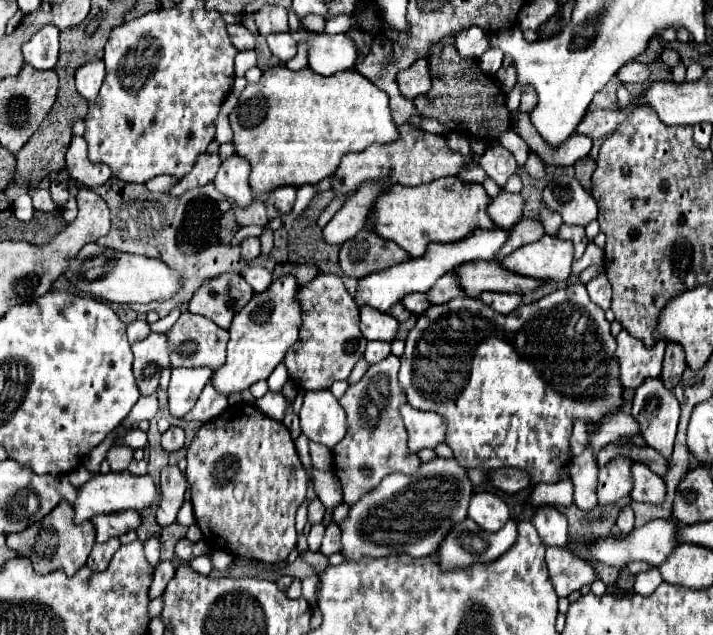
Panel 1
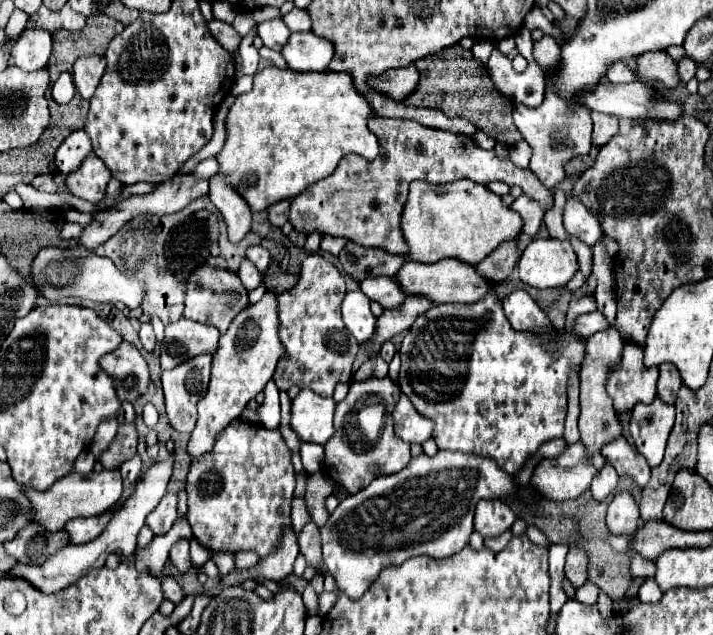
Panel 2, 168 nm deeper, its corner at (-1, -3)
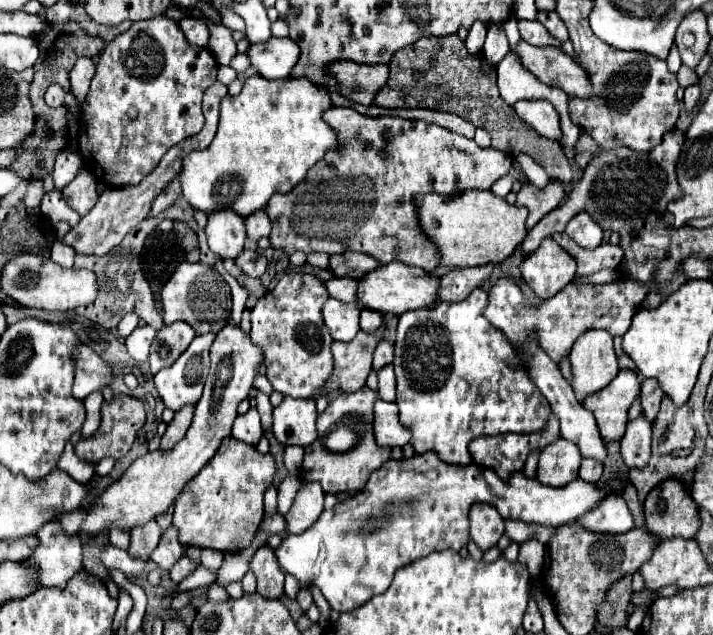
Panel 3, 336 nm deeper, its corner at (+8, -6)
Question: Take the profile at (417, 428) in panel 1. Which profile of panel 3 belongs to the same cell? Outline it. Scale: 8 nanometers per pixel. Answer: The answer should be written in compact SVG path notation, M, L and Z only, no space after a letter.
M376 400L374 406L374 438L378 446L404 446L410 440L410 432L398 422L396 402Z

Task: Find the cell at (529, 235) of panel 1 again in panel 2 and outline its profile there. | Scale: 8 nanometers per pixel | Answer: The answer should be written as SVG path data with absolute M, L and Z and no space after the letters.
M517 239L505 241L493 253L489 253L481 263L477 263L477 271L485 279L493 283L501 283L511 275L517 257L519 257L519 241Z

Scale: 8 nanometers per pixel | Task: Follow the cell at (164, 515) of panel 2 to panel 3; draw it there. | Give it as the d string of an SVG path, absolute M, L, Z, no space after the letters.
M156 520L148 522L146 526L134 528L130 532L130 546L128 546L128 554L132 558L142 558L148 560L152 550L158 546L160 542L160 526L156 524Z

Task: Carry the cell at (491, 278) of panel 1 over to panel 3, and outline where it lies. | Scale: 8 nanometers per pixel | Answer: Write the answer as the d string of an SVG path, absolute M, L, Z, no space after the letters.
M390 262L378 266L376 270L360 278L360 308L370 308L380 314L394 314L394 316L400 316L408 310L416 310L422 306L430 308L436 304L438 284L440 280L436 276L424 274L424 270L420 268L412 268L402 262Z

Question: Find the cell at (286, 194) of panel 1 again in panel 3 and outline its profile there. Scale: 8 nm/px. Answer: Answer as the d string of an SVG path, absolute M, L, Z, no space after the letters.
M256 210L256 214L250 214L244 220L244 226L246 226L246 236L254 242L268 236L272 230L272 222L264 210Z

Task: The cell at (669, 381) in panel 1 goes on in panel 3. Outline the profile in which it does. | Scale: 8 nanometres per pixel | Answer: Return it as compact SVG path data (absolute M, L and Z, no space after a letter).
M648 378L642 382L642 390L640 390L640 404L642 404L642 414L652 422L652 418L656 418L660 402L662 402L662 390L658 386L656 380Z

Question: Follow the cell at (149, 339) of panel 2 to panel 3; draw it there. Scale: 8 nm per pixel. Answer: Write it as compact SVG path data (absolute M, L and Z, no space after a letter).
M142 326L142 328L136 328L128 338L126 338L126 348L128 348L128 354L138 360L138 362L144 362L148 358L148 348L152 344L152 340L156 338L156 328L150 328L150 326Z

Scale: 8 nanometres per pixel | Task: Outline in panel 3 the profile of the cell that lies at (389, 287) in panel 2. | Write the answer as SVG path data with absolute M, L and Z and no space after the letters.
M332 278L324 284L330 298L336 298L340 302L356 302L358 282L354 278Z

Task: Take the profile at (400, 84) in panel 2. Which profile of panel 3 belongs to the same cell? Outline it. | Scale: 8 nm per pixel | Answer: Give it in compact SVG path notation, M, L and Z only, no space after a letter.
M348 60L330 62L326 74L336 78L338 92L350 98L352 102L360 102L370 106L374 102L376 92L388 80L388 66L364 66Z

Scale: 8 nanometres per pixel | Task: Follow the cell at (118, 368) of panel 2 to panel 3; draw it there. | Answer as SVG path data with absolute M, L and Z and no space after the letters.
M78 346L76 348L76 370L74 370L72 394L76 394L76 398L84 400L94 390L102 392L104 384L106 386L112 384L110 366L104 364L104 360L92 348Z

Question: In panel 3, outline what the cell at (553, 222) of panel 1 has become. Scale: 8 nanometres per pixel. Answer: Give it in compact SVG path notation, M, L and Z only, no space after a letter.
M328 108L322 114L324 122L338 134L338 150L330 150L328 154L324 154L324 158L318 162L318 166L312 166L312 170L308 170L304 184L300 182L296 188L292 188L288 194L274 194L268 202L268 206L264 208L272 220L272 232L270 232L270 246L282 250L284 254L292 254L296 250L310 254L310 252L324 252L324 254L344 254L348 250L356 250L356 252L364 252L370 254L372 258L376 258L380 264L388 264L392 260L400 260L408 266L418 266L426 272L434 272L434 268L440 264L440 252L436 250L436 244L424 234L424 230L420 230L420 220L416 218L416 200L424 194L458 194L462 190L470 190L470 188L482 188L482 190L490 190L492 184L496 180L500 180L502 176L508 174L508 170L512 168L512 158L496 148L480 148L474 140L468 140L456 132L450 132L442 126L436 124L426 124L426 122L416 122L416 120L404 120L404 118L394 118L394 116L378 116L378 118L370 118L364 114L358 114L352 108Z

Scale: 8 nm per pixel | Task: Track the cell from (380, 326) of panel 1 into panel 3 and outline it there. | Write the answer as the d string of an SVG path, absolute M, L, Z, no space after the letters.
M330 298L328 302L324 302L324 306L322 306L322 318L324 318L324 324L328 326L328 330L330 330L330 334L332 334L334 340L348 342L360 330L360 326L358 326L360 308L358 306L348 306L348 304L338 302L334 298Z

